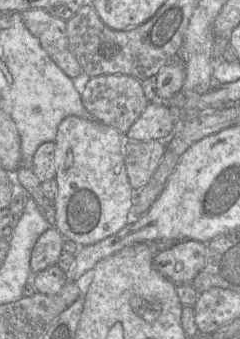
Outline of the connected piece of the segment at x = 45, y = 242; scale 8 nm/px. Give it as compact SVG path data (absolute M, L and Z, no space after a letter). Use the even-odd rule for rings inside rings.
M56 226L50 227L36 241L30 260L32 275L57 264L63 252L62 243L65 237Z

